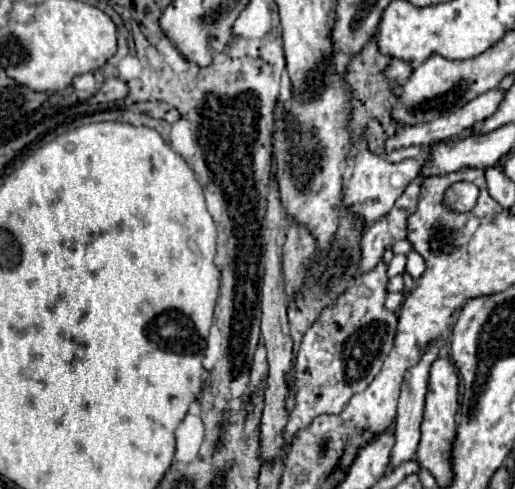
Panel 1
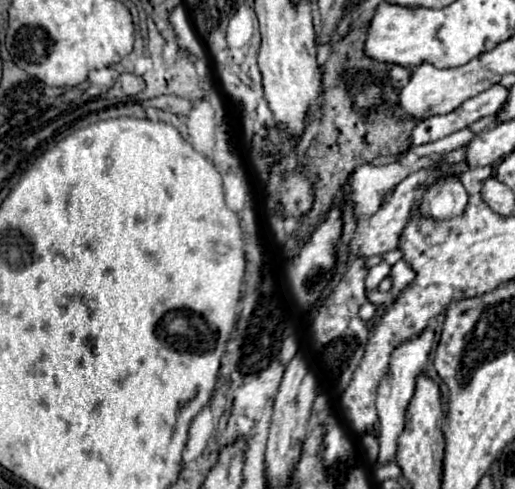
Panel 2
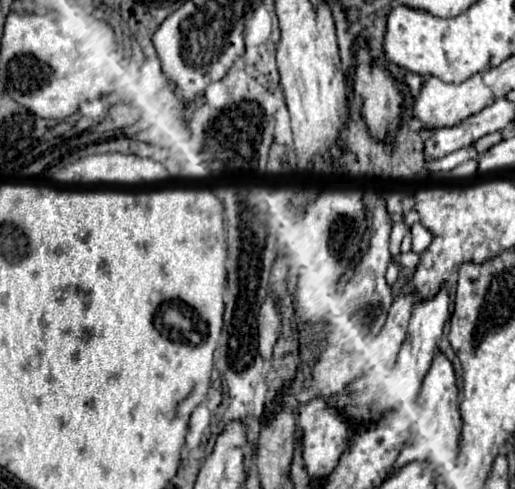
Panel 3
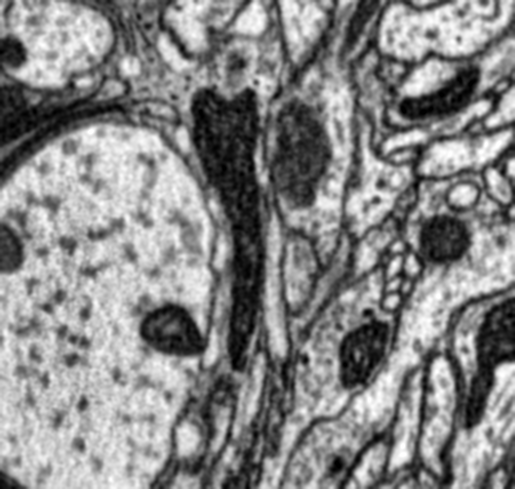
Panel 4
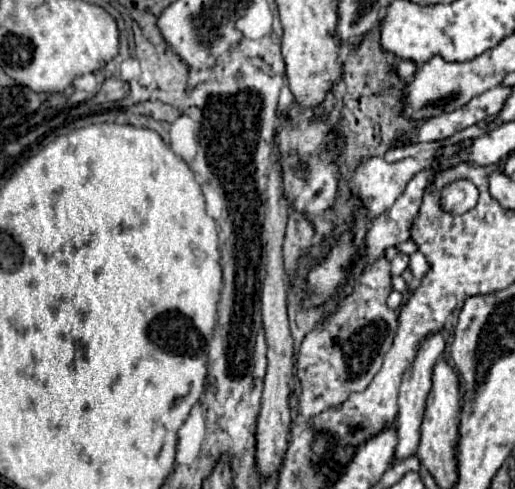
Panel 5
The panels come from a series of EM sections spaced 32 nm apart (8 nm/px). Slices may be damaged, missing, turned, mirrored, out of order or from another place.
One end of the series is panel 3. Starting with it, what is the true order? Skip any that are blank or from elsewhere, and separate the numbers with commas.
3, 2, 5, 1, 4

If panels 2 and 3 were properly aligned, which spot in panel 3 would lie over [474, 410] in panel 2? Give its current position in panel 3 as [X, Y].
[486, 386]

